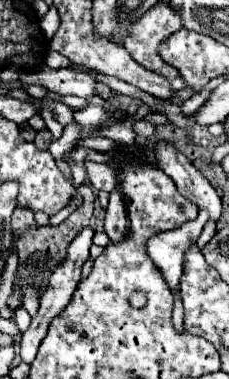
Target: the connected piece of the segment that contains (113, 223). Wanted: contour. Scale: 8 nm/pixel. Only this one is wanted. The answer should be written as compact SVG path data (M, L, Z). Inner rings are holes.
M114 189L114 191L110 191L110 203L106 207L106 217L104 217L104 229L110 237L110 241L124 239L126 225L128 225L128 217L126 217L124 199L122 199L122 193L118 189Z

